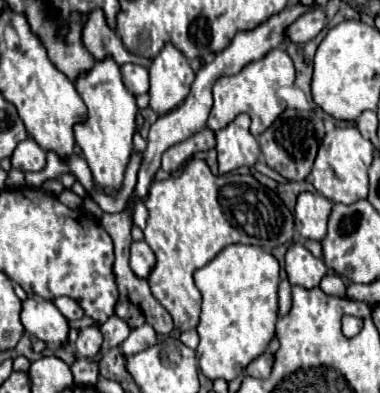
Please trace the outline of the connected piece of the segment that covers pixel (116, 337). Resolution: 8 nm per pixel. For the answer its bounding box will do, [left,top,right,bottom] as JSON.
[100,315,130,349]

